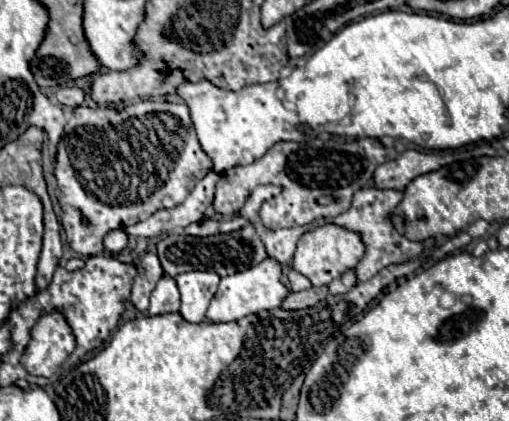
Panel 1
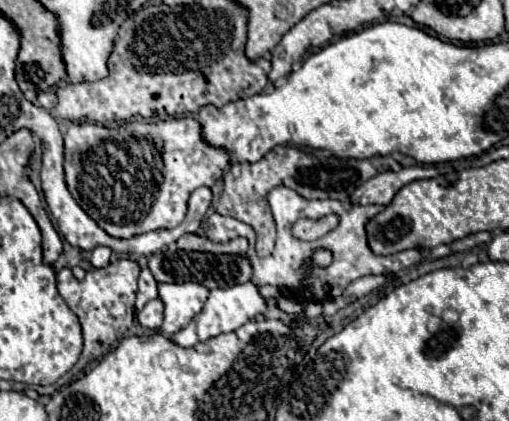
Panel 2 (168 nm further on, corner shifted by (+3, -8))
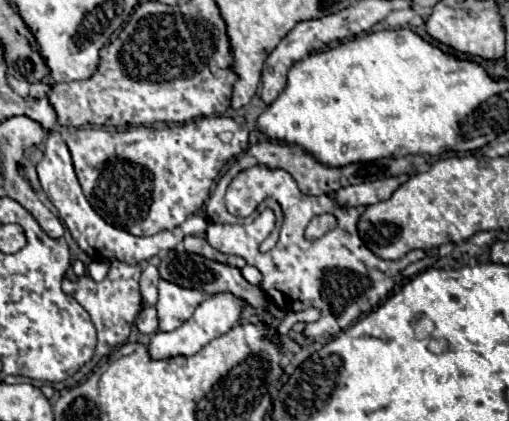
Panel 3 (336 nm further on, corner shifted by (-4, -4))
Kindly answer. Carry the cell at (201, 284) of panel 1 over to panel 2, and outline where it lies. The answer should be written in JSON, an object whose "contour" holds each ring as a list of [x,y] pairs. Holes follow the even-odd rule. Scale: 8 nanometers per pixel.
{"contour":[[[195,282],[183,284],[159,284],[159,298],[163,302],[163,324],[161,334],[175,334],[185,328],[195,314],[201,312],[209,290]]]}

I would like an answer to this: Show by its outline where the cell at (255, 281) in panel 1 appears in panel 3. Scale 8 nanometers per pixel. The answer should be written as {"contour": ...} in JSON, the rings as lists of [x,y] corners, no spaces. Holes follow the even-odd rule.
{"contour":[[[220,292],[220,294],[212,294],[208,296],[194,312],[194,316],[184,322],[184,326],[172,330],[172,332],[156,332],[154,338],[148,342],[150,346],[150,354],[152,358],[160,360],[160,358],[170,358],[170,356],[192,356],[196,352],[200,352],[202,346],[206,346],[210,340],[226,334],[228,330],[232,330],[232,326],[238,324],[242,310],[244,310],[246,302],[230,292]]]}

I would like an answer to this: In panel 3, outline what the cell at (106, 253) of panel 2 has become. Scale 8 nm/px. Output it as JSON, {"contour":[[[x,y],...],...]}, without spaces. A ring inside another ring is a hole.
{"contour":[[[94,260],[94,262],[88,266],[88,274],[90,274],[90,278],[94,278],[96,282],[104,280],[106,274],[108,274],[108,270],[110,270],[110,262],[108,262],[108,260]]]}

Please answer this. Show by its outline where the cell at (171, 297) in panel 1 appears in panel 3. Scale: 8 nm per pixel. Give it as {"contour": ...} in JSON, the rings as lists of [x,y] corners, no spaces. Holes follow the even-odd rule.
{"contour":[[[144,306],[136,324],[138,324],[138,330],[144,332],[144,334],[156,332],[158,330],[158,312],[156,312],[156,308],[154,306]]]}

